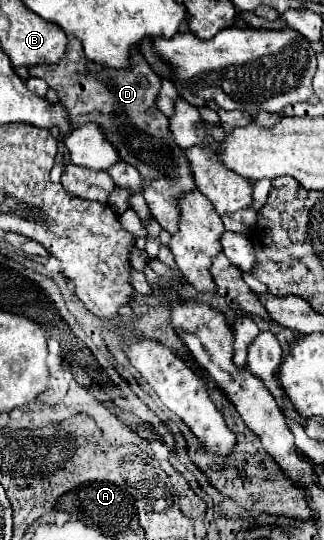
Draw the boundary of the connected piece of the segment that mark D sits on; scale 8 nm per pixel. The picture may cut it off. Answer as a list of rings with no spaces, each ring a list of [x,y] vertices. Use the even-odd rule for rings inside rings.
[[[71,39],[67,53],[59,63],[29,67],[33,77],[41,77],[59,95],[67,107],[73,127],[97,123],[107,139],[119,149],[123,161],[131,163],[143,179],[143,197],[149,203],[155,221],[175,235],[179,231],[179,197],[195,189],[191,165],[185,151],[175,143],[169,131],[169,119],[155,107],[155,97],[161,89],[161,77],[149,67],[143,55],[131,57],[129,69],[107,69],[85,59],[79,39]]]

